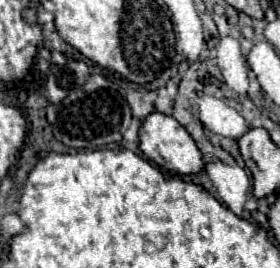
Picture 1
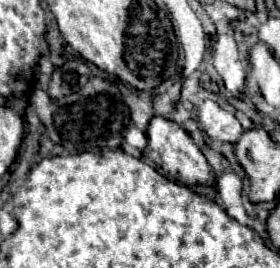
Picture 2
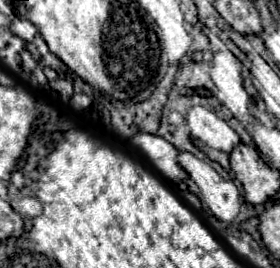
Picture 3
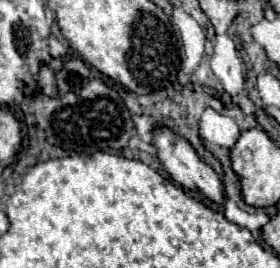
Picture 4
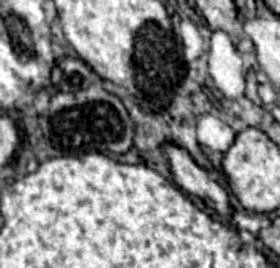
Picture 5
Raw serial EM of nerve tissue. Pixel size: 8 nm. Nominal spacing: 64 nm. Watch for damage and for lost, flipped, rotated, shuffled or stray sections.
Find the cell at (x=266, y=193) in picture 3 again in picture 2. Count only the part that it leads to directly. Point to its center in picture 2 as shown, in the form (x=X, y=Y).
(x=270, y=169)

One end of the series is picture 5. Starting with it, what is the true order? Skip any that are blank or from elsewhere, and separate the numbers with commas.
5, 4, 2, 1, 3

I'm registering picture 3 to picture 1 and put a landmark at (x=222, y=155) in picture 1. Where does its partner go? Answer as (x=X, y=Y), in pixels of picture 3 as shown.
(x=211, y=171)

